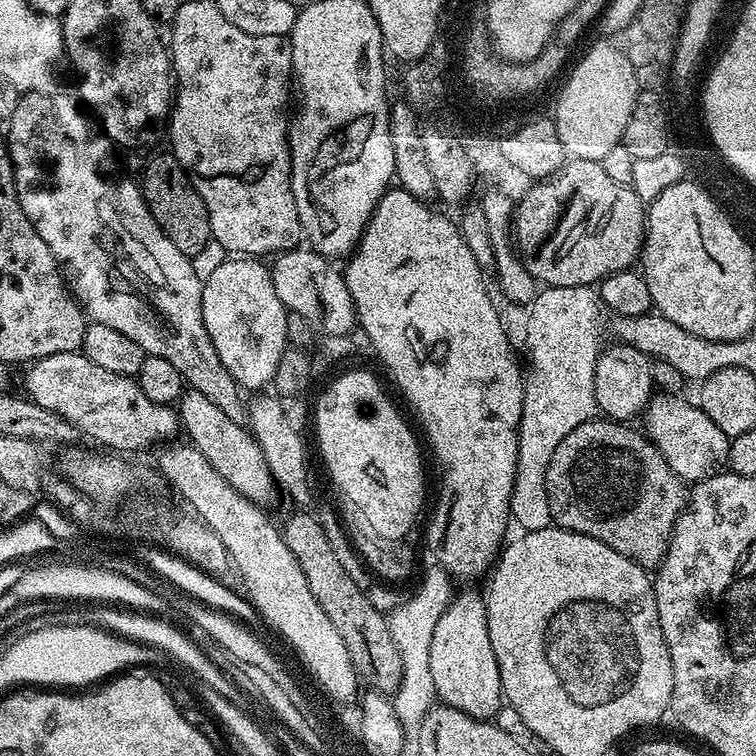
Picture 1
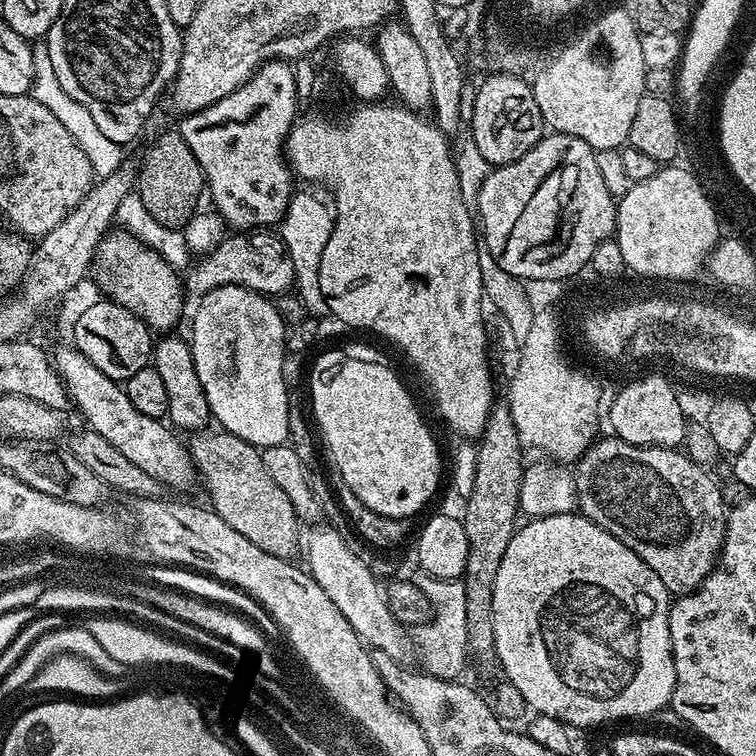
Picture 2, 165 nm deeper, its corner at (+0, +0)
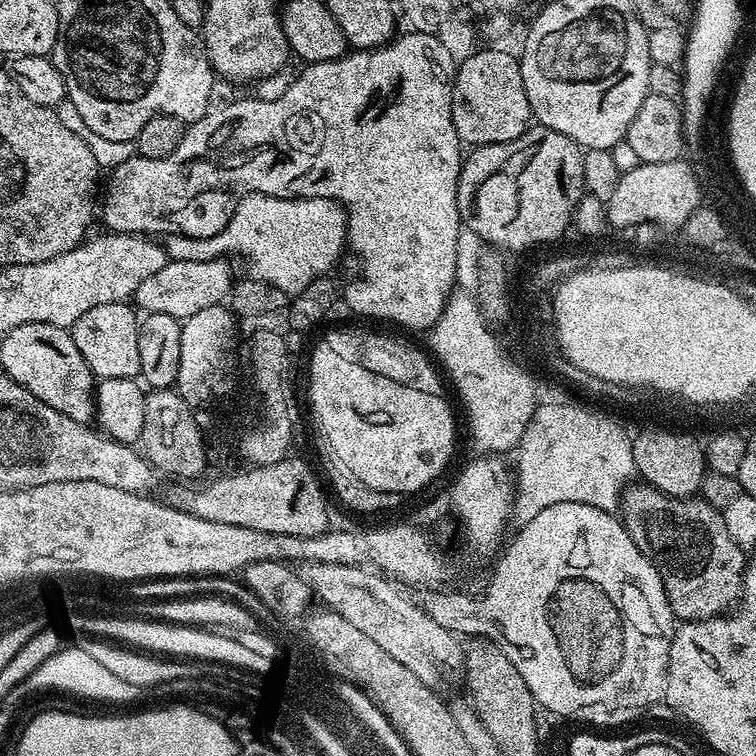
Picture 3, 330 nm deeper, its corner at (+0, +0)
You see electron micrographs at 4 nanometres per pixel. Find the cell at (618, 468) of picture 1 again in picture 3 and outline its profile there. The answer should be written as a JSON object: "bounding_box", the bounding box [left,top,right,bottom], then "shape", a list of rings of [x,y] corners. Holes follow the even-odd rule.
{"bounding_box":[618,482,746,621],"shape":[[[632,482],[620,495],[618,516],[630,538],[634,538],[634,546],[638,546],[638,550],[642,550],[642,554],[646,554],[646,558],[658,570],[670,610],[677,621],[709,620],[723,616],[739,601],[744,586],[746,552],[726,530],[721,509],[708,504],[703,498],[667,496],[651,484]]]}

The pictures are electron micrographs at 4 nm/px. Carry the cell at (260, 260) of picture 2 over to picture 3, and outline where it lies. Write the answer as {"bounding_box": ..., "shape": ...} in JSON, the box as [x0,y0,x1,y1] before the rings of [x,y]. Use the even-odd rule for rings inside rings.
{"bounding_box":[134,258,234,322],"shape":[[[224,258],[206,262],[169,260],[162,270],[158,270],[158,274],[146,278],[146,282],[138,286],[134,297],[135,307],[144,314],[170,314],[175,320],[183,322],[190,314],[198,314],[198,310],[206,310],[206,306],[221,303],[231,293],[234,277],[228,263]]]}

